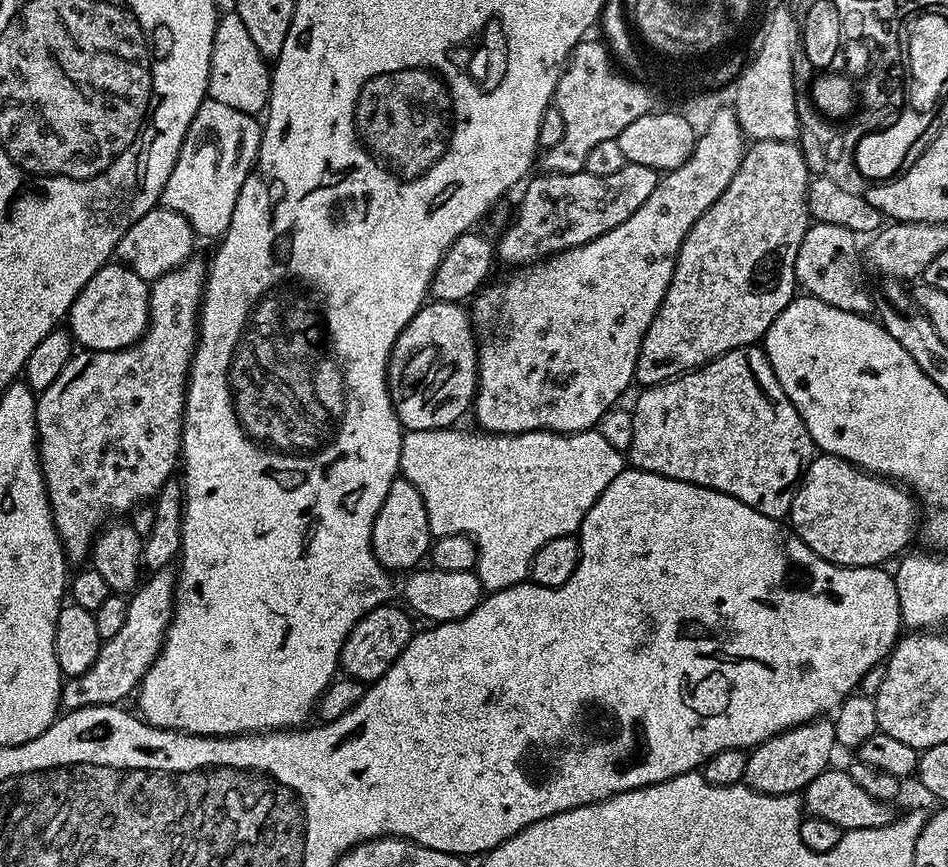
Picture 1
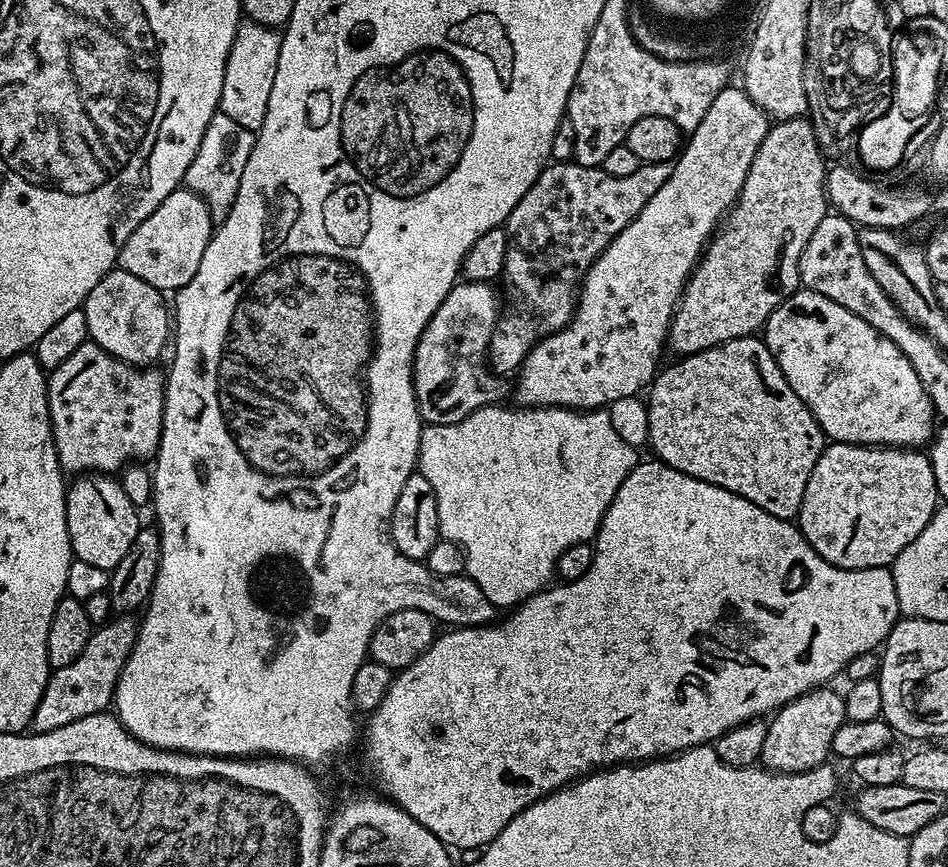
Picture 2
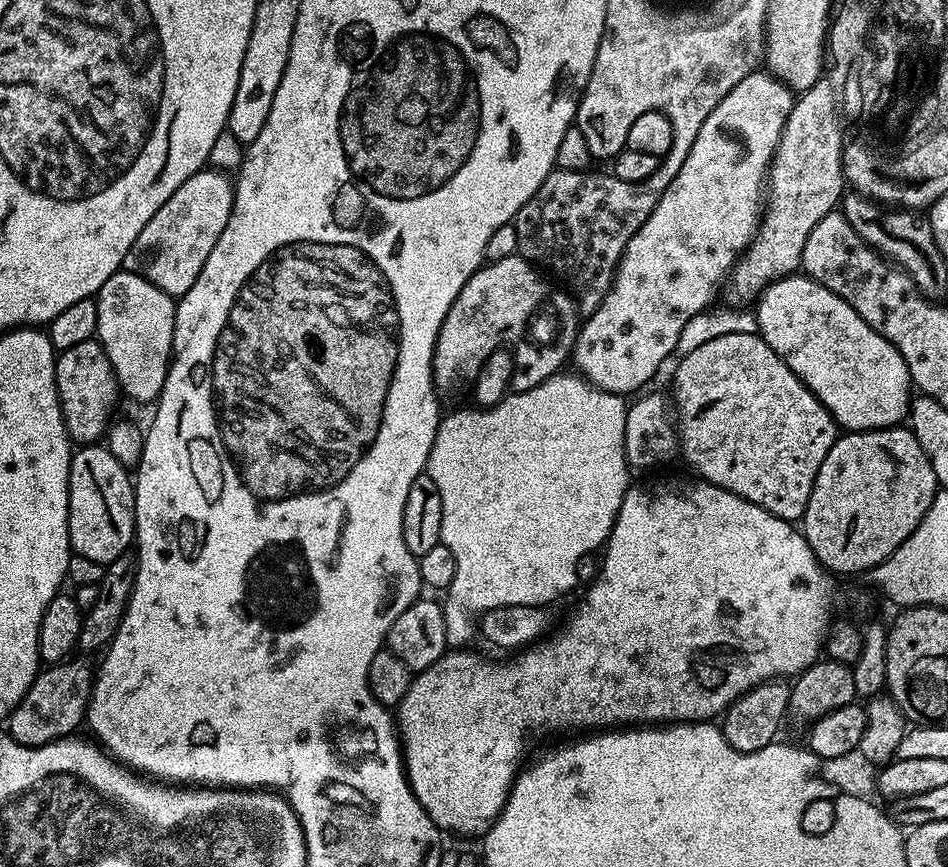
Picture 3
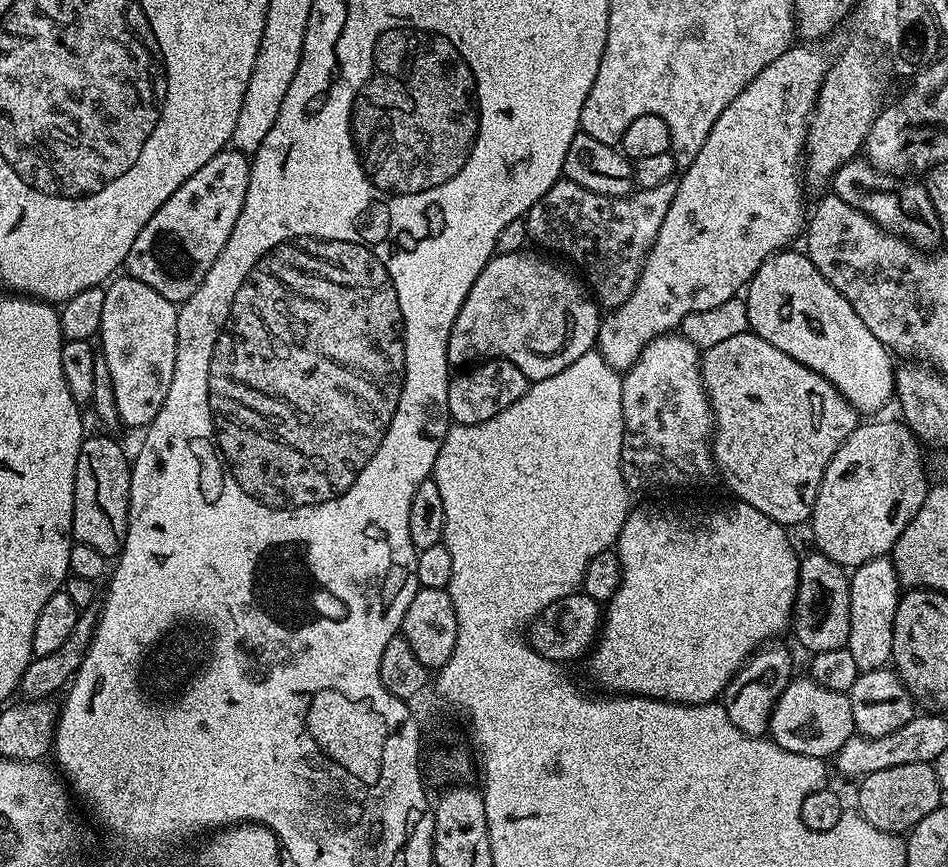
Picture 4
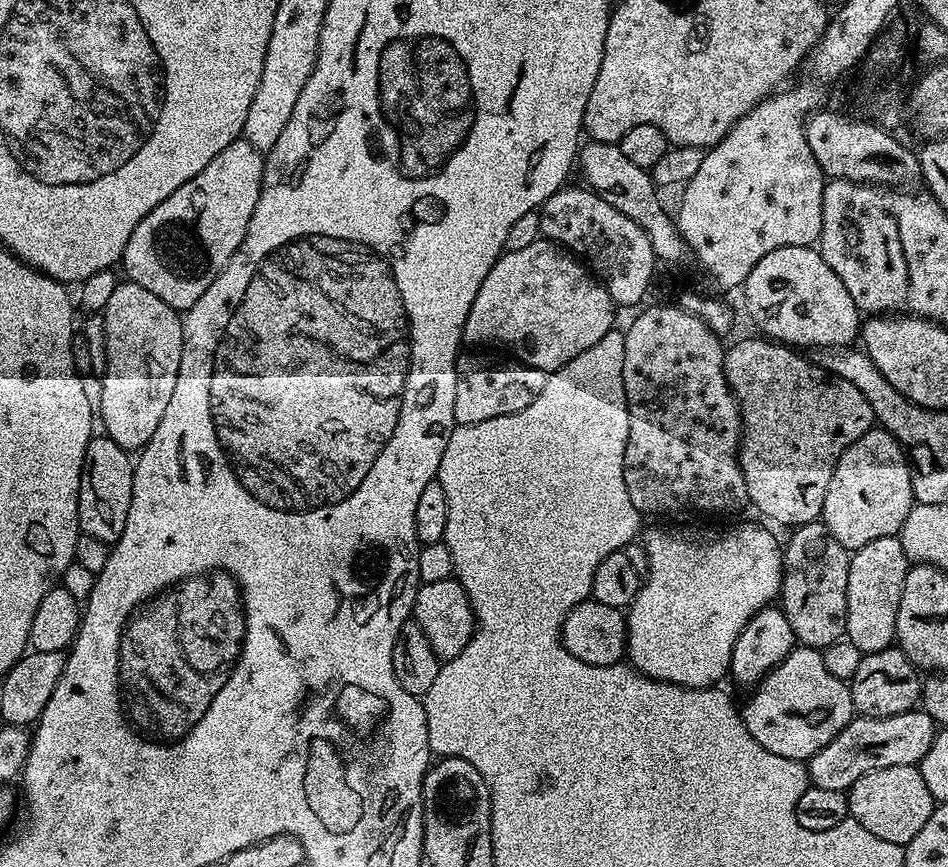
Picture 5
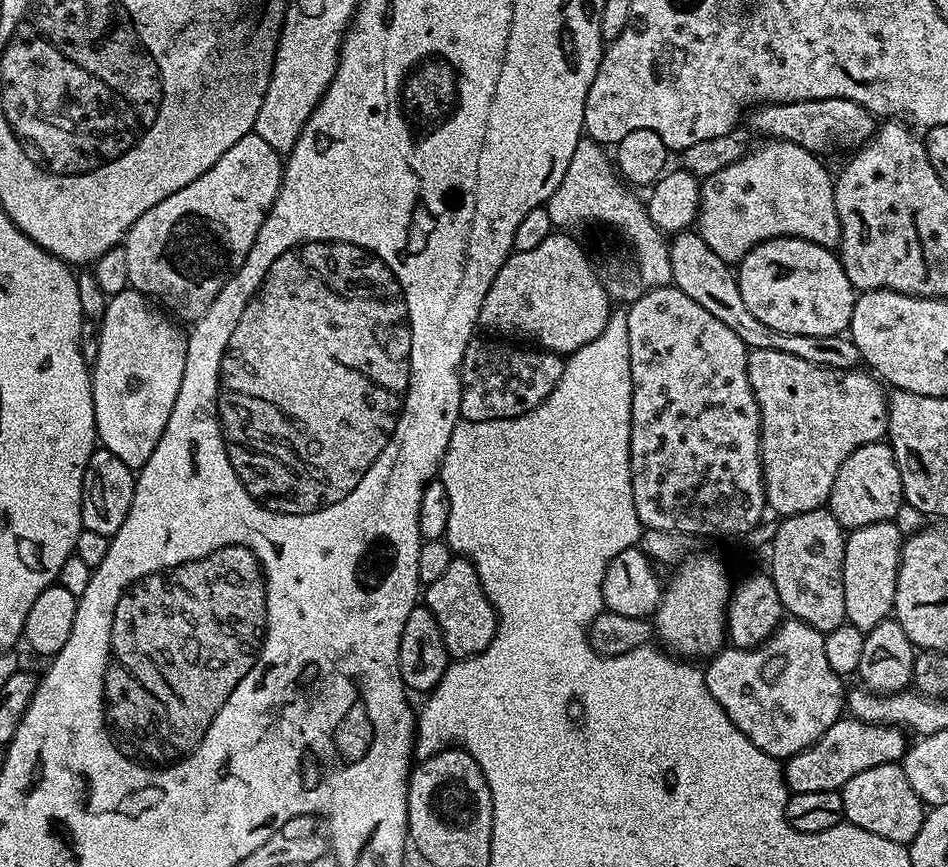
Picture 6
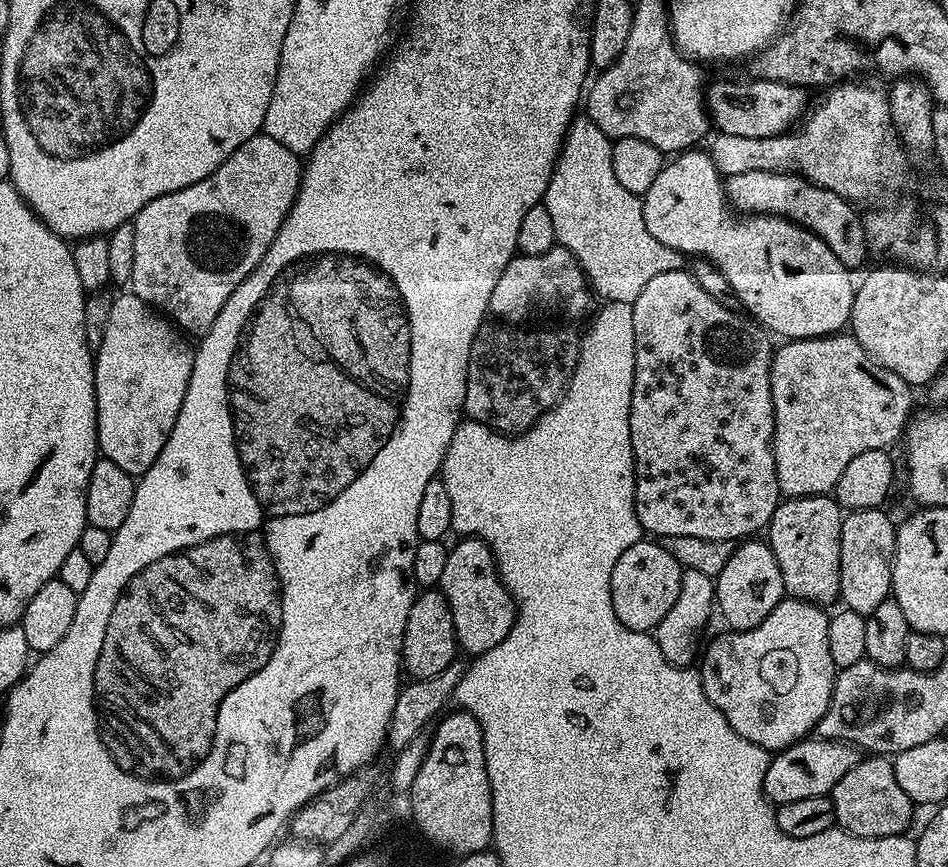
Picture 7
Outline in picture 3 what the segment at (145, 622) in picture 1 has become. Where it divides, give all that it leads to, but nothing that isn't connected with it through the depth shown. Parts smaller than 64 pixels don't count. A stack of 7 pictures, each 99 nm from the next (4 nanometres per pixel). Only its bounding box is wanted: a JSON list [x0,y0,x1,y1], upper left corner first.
[6,658,93,748]

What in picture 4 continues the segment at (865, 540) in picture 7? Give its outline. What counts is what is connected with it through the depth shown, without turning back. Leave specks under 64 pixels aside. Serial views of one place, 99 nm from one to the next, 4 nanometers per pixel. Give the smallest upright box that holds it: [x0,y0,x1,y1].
[848,556,902,672]

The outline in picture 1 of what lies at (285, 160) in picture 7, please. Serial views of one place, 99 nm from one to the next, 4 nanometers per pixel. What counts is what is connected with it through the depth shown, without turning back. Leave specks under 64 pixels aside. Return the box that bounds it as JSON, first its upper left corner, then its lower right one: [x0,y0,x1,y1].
[114,206,194,282]

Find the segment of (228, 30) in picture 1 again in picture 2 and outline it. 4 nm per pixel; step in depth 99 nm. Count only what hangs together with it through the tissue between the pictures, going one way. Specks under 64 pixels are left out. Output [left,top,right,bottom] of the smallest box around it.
[219,19,281,134]

